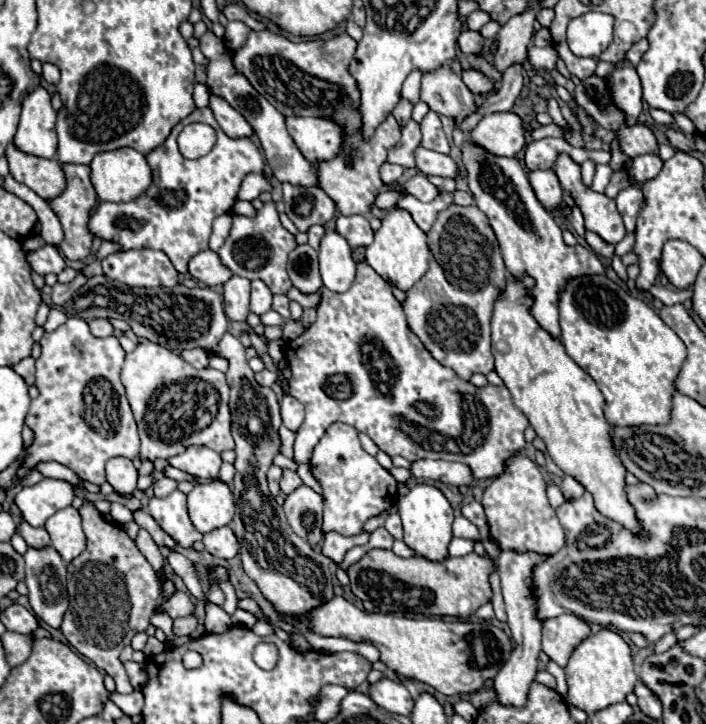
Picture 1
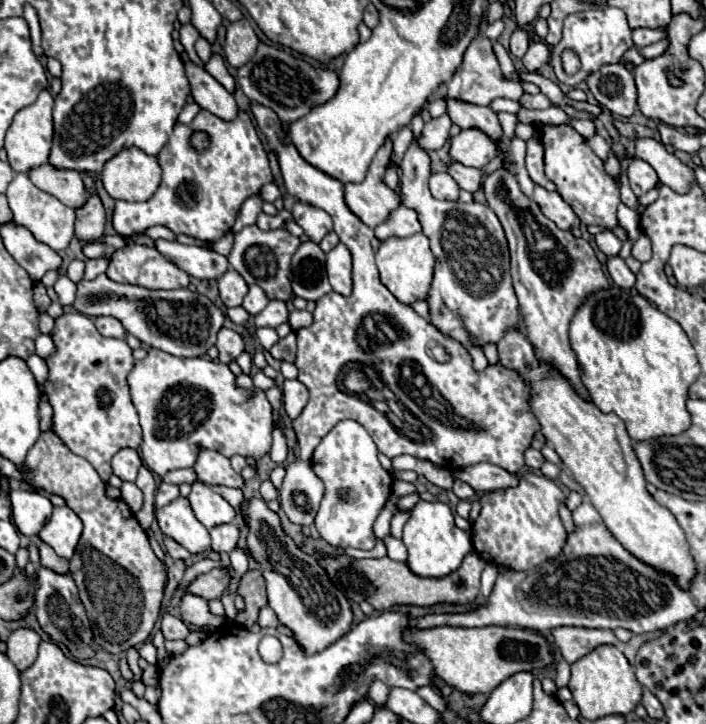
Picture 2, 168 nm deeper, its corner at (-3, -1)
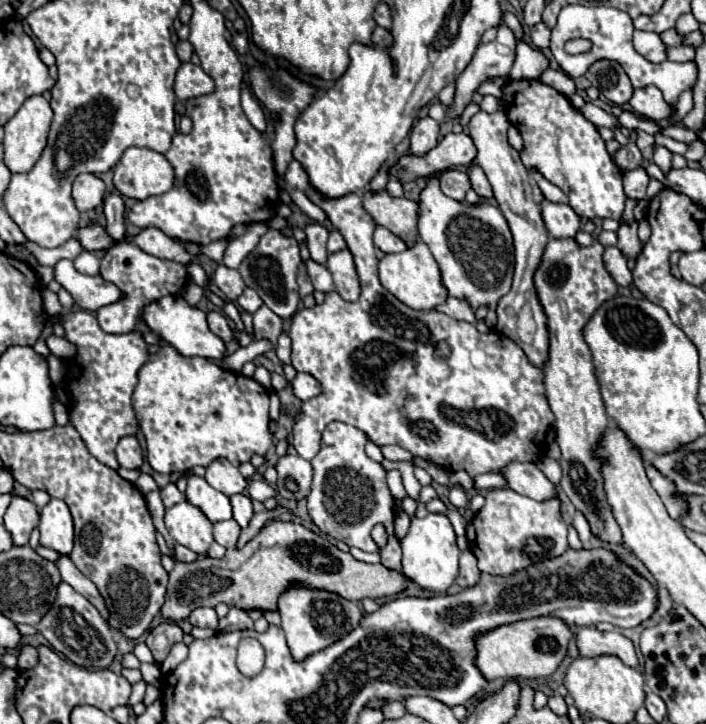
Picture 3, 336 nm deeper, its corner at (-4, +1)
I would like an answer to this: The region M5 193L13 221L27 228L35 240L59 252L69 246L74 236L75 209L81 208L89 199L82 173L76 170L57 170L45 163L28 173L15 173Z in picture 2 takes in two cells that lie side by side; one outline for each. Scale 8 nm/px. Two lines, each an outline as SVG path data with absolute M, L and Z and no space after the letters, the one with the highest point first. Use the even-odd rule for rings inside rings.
M45 163L30 170L26 176L36 188L57 197L68 208L81 208L89 199L90 195L83 182L82 173L76 170L57 170Z
M15 173L5 193L11 209L13 221L27 228L35 240L47 245L48 248L59 252L69 246L74 236L74 224L76 222L75 209L68 208L48 192L36 188L29 180L26 173Z

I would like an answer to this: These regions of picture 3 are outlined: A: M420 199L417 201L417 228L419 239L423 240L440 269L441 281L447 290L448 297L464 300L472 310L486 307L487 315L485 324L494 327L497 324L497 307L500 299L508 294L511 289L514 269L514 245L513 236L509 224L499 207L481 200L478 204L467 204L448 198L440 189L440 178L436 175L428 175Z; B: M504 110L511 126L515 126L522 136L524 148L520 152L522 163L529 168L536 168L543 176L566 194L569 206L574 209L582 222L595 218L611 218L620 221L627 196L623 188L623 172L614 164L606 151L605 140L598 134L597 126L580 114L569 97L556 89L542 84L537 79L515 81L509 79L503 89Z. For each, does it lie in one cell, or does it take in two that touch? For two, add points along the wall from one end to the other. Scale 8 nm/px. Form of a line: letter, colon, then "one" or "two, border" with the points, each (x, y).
A: one
B: one

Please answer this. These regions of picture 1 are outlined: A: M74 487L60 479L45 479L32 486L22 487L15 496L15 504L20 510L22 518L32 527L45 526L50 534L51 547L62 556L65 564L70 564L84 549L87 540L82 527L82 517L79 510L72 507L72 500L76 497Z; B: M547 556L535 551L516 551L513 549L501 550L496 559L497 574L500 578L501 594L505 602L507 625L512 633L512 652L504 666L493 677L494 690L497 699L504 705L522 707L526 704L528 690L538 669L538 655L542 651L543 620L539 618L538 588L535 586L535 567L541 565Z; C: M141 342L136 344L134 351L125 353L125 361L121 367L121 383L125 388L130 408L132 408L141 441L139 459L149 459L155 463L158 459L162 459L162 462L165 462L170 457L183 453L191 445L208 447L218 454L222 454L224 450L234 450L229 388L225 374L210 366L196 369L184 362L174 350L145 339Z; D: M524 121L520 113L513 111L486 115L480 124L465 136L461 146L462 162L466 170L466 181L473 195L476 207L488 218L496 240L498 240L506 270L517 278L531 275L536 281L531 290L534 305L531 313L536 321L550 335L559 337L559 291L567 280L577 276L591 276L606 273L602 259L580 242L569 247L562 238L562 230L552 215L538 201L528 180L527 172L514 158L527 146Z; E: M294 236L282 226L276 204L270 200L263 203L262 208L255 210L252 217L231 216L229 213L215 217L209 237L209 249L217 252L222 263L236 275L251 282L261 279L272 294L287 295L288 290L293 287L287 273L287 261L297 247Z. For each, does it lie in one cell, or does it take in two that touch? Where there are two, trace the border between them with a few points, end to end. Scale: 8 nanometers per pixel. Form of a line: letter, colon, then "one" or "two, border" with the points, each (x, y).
A: two, border (71, 506), (65, 506), (56, 510), (45, 521), (45, 525)
B: one
C: one
D: two, border (468, 135), (474, 142), (494, 154), (513, 157)
E: two, border (232, 216), (227, 237), (217, 252)

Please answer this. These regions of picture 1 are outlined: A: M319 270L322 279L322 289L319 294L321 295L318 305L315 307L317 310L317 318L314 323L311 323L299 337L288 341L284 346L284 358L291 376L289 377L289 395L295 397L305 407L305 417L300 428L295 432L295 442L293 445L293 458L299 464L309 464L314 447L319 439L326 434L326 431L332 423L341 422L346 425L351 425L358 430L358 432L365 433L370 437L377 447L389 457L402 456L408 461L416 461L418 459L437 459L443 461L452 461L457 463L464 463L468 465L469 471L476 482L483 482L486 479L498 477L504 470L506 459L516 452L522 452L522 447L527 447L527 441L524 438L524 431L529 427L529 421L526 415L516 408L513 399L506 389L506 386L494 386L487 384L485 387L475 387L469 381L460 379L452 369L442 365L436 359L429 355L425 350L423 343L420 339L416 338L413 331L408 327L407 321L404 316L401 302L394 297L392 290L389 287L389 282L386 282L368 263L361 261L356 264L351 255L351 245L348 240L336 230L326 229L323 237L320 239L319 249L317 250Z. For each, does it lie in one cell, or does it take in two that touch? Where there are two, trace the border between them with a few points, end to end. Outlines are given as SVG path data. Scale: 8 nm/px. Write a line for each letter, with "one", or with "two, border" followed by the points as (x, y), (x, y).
A: two, border (357, 264), (355, 277), (351, 285), (343, 292), (332, 291), (322, 286)

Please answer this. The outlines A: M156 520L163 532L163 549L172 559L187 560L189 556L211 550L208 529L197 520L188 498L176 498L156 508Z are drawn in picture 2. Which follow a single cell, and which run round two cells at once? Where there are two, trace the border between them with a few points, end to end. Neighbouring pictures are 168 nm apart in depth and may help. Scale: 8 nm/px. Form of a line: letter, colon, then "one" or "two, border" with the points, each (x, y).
A: two, border (164, 536), (171, 537), (192, 554)

